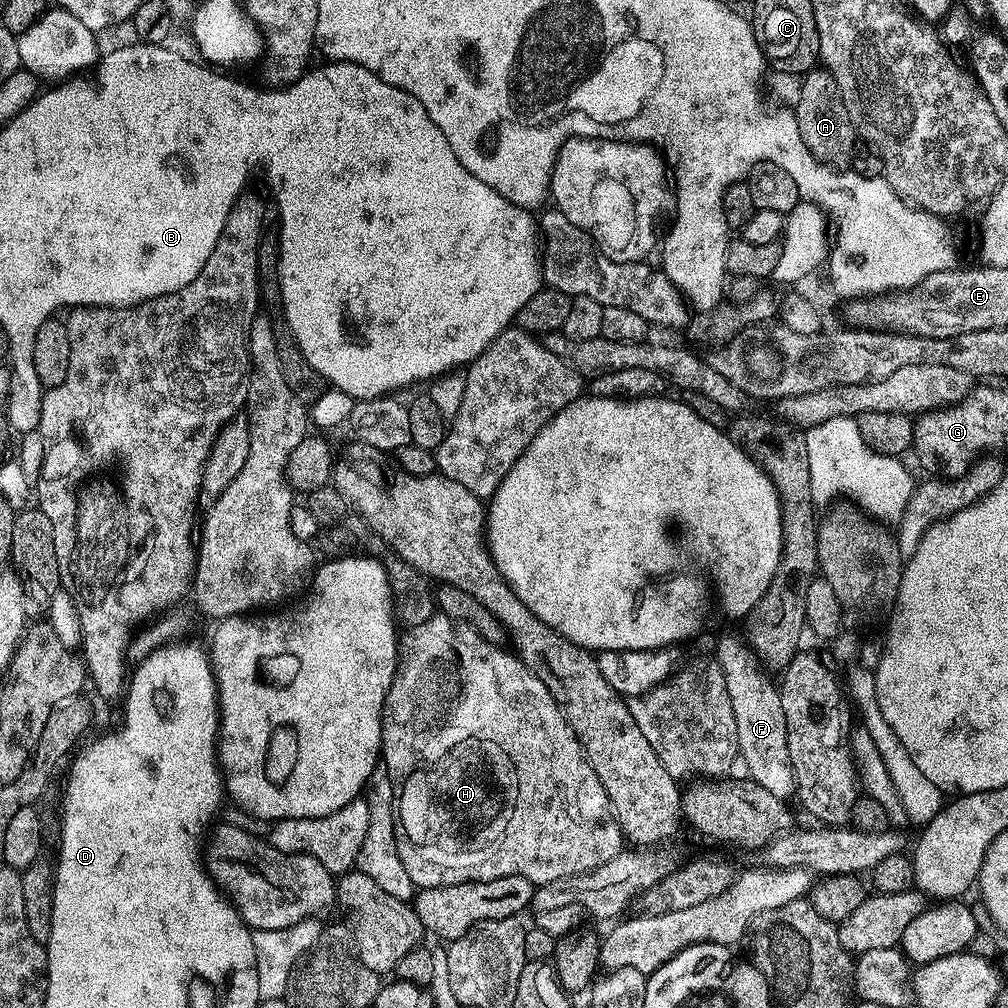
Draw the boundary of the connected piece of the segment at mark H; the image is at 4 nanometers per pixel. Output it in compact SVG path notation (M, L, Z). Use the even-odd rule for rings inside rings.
M434 614L426 622L422 622L422 626L414 626L407 629L399 637L398 640L398 659L396 662L395 672L392 678L392 685L384 699L384 709L382 710L382 738L380 739L380 751L382 753L383 767L388 769L392 785L396 791L396 845L398 846L398 858L402 862L402 866L406 866L406 874L410 874L413 885L417 889L437 888L438 886L450 886L451 884L465 884L471 880L493 880L494 878L502 878L503 876L521 876L526 878L533 886L539 886L546 882L554 882L554 878L566 878L570 874L582 874L583 872L592 872L596 868L600 868L606 862L610 862L610 858L617 856L622 850L622 833L620 824L616 821L616 814L612 811L612 805L608 802L608 795L602 786L602 782L598 778L598 774L594 774L594 770L590 766L588 757L584 754L584 747L580 745L580 739L574 734L574 730L569 726L568 719L564 717L564 712L560 709L560 704L550 694L550 690L546 690L544 683L537 678L532 671L521 662L519 655L513 654L511 651L503 652L503 647L497 646L483 640L477 632L472 628L467 628L465 624L458 624L449 616L443 614Z

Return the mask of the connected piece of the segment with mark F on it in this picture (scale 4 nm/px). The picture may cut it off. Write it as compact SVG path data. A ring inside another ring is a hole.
M724 636L716 644L714 658L722 666L723 676L726 678L726 692L730 694L730 706L734 706L734 722L738 726L739 759L744 760L748 767L747 775L762 790L770 790L779 800L787 801L796 791L796 770L794 767L794 753L788 749L788 727L786 714L782 714L782 698L780 689L775 683L763 678L762 666L753 655L747 643L734 636Z

